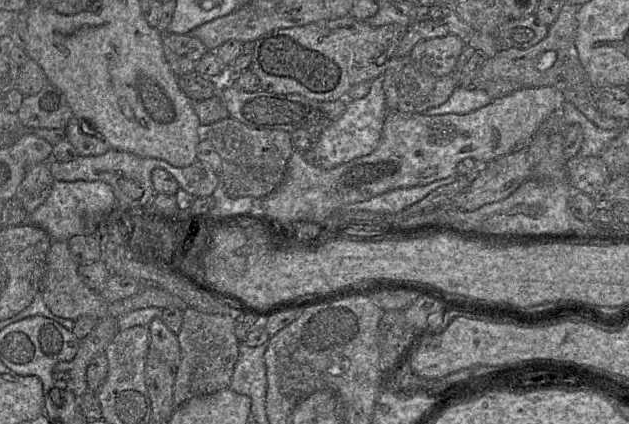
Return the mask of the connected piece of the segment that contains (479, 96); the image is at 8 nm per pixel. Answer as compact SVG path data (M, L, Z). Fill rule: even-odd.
M456 87L446 102L427 110L423 115L464 115L485 107L491 102L491 97L484 90Z

